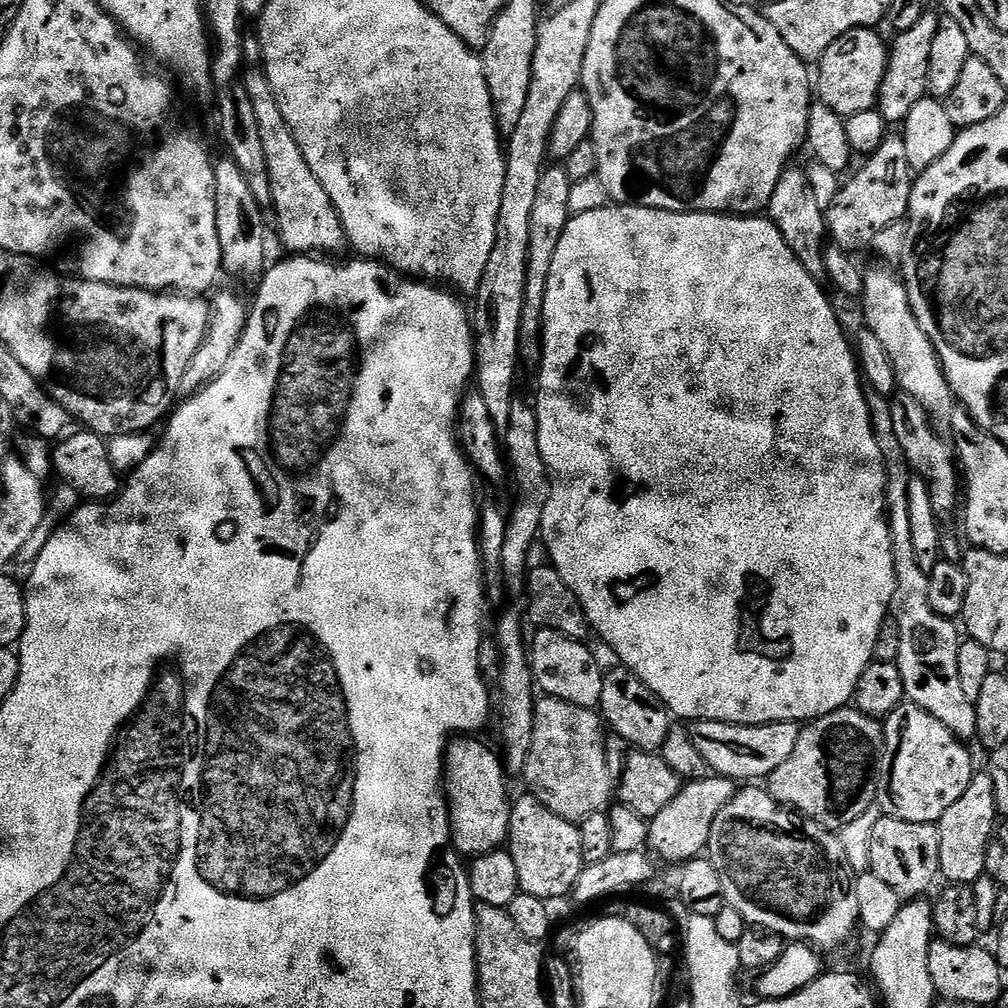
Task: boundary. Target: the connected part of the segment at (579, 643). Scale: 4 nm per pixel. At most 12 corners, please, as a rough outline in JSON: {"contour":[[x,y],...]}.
{"contour":[[536,628],[535,687],[599,709],[605,669],[583,640]]}

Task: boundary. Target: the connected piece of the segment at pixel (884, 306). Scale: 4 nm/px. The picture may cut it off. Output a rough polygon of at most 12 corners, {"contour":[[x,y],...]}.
{"contour":[[879,266],[864,277],[864,321],[899,391],[952,431],[956,395],[908,288]]}

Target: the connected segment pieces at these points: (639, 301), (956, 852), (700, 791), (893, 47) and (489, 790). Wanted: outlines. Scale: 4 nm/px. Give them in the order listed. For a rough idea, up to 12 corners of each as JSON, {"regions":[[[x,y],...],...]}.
{"regions":[[[767,218],[562,230],[539,539],[684,722],[855,697],[853,341]],[[977,771],[942,814],[940,875],[975,884],[998,827],[994,782]],[[687,781],[651,817],[647,847],[675,866],[707,849],[737,781]],[[925,10],[891,41],[878,111],[903,125],[928,96],[941,17]],[[464,734],[447,745],[451,847],[505,847],[512,805],[501,757]]]}

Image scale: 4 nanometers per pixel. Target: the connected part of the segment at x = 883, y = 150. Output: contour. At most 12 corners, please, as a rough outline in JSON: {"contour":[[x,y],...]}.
{"contour":[[903,135],[841,183],[831,243],[867,249],[907,217],[914,173]]}

